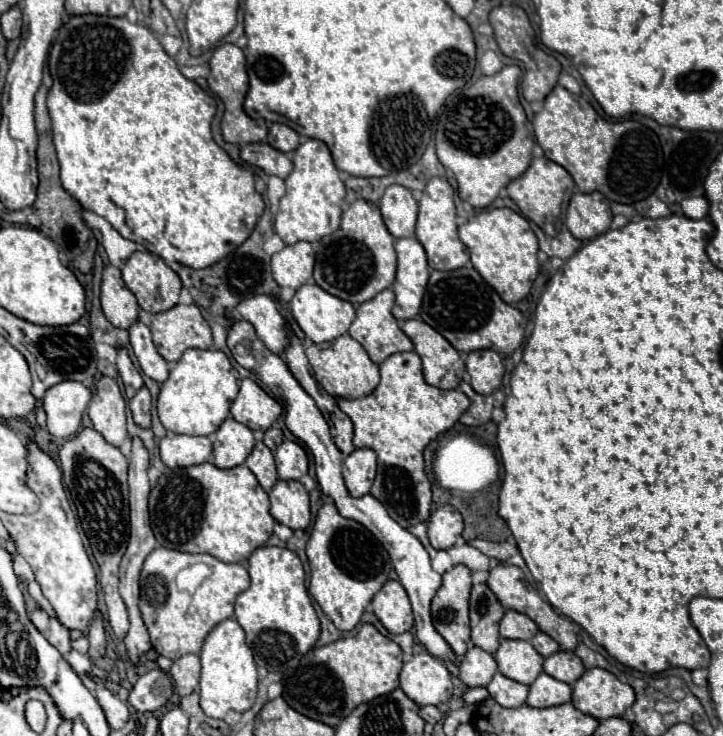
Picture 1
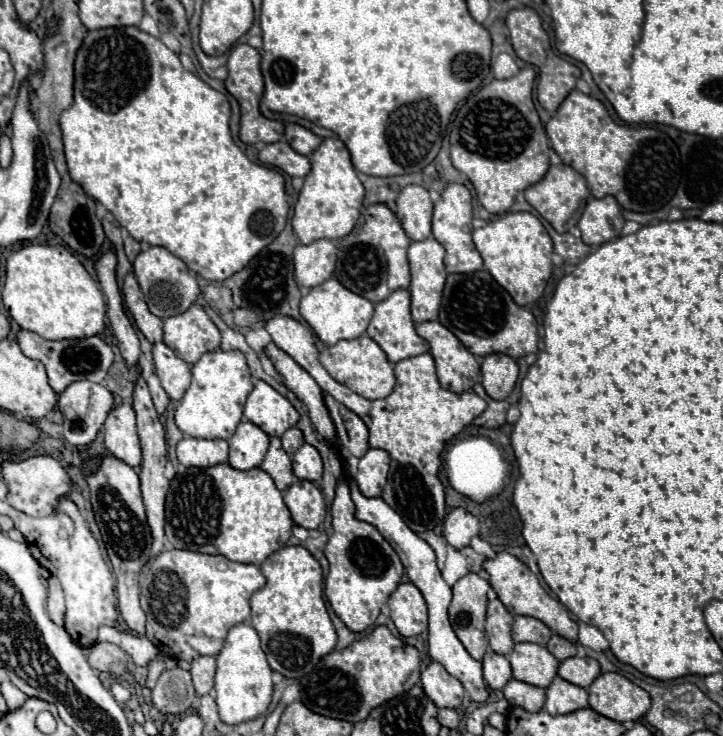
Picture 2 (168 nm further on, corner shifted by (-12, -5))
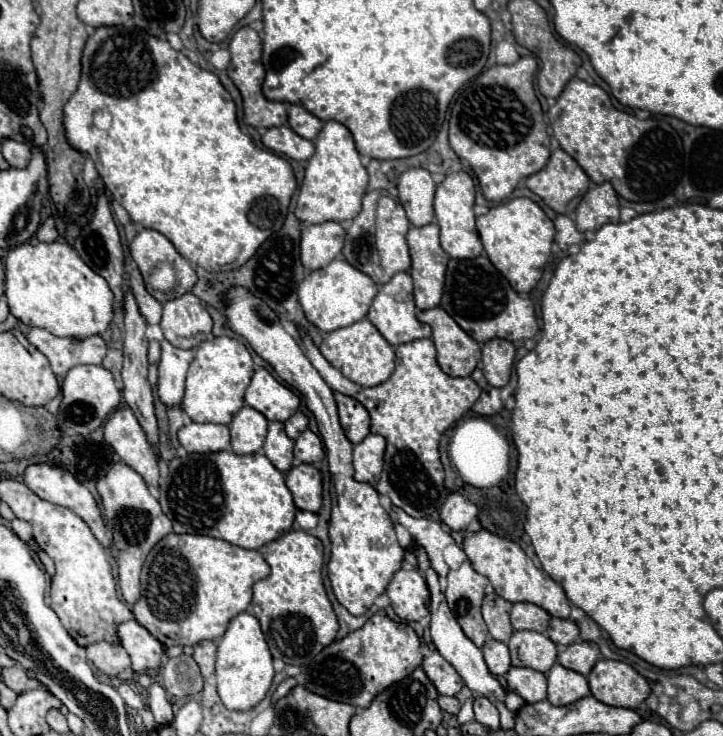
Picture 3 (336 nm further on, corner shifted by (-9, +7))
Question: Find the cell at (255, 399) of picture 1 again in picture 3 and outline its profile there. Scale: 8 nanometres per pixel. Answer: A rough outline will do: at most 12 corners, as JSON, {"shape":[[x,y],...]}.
{"shape":[[265,368],[255,370],[245,402],[269,422],[285,422],[301,404]]}

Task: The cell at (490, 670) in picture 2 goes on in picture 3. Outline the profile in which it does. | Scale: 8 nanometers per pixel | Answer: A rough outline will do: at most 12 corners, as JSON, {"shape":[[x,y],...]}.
{"shape":[[489,638],[483,646],[491,674],[507,674],[507,644]]}

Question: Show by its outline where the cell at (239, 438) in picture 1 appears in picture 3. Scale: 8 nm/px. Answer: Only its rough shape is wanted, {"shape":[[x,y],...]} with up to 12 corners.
{"shape":[[243,406],[231,422],[235,454],[257,454],[267,418]]}

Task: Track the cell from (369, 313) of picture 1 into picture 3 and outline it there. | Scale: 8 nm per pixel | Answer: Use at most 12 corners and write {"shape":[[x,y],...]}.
{"shape":[[395,274],[367,318],[393,344],[429,338],[417,320],[413,280]]}

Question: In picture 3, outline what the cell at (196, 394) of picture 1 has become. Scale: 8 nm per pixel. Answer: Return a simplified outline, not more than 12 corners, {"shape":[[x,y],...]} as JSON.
{"shape":[[229,336],[195,348],[183,408],[193,422],[229,424],[253,376]]}

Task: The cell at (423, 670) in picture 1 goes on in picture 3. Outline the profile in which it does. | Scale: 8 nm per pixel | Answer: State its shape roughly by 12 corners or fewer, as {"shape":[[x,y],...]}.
{"shape":[[437,650],[421,666],[439,694],[463,688],[457,670]]}

